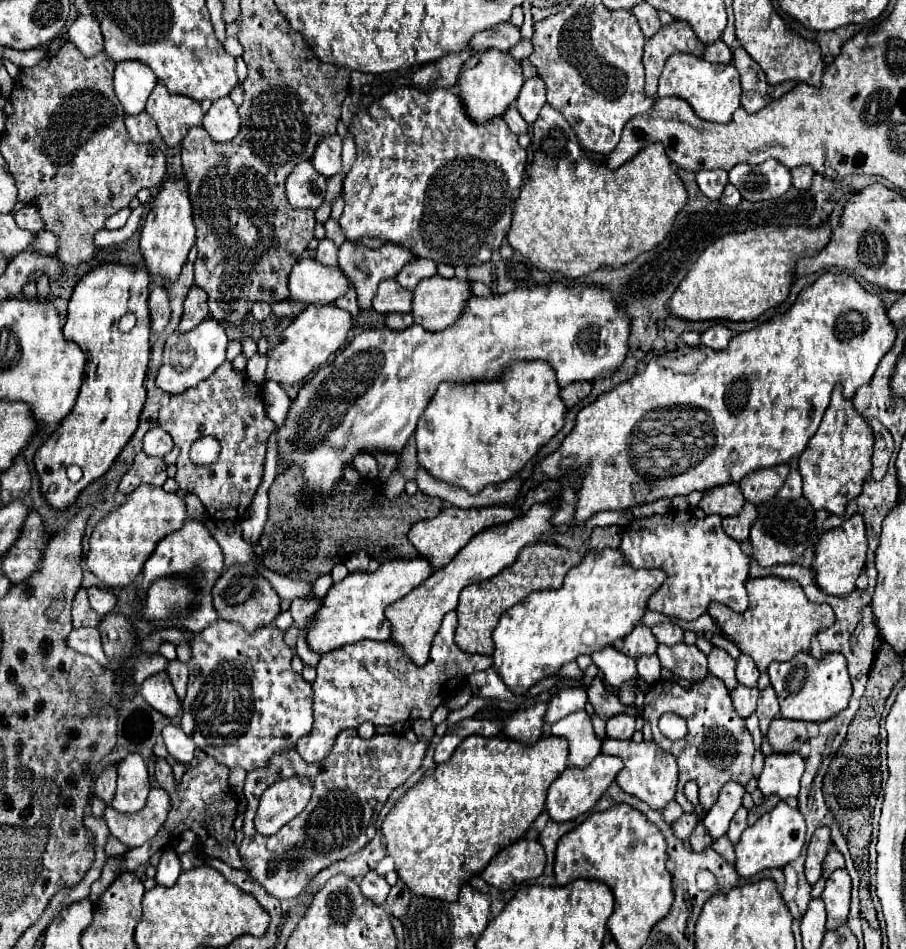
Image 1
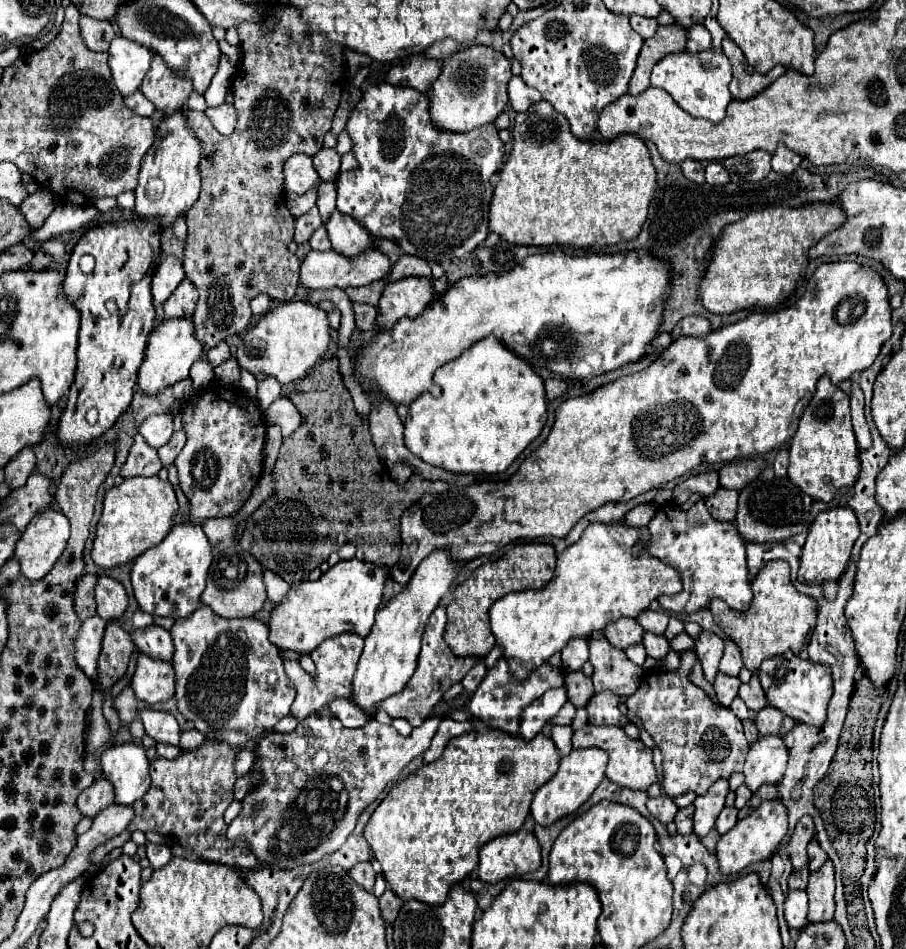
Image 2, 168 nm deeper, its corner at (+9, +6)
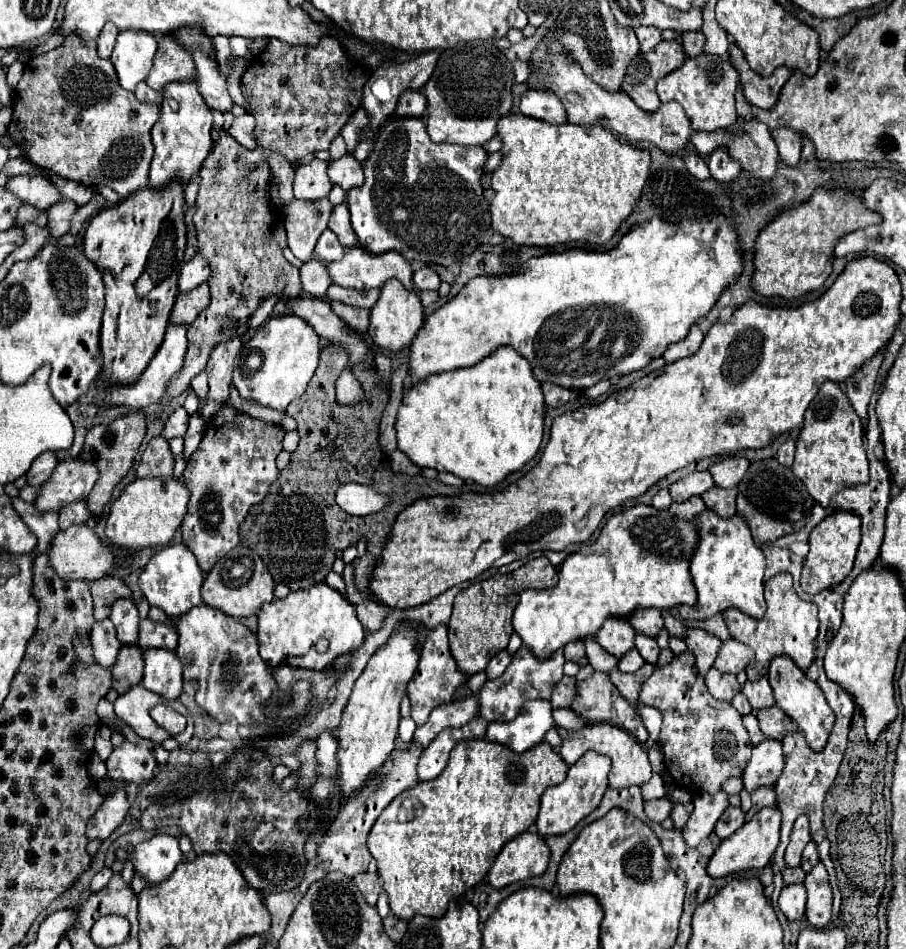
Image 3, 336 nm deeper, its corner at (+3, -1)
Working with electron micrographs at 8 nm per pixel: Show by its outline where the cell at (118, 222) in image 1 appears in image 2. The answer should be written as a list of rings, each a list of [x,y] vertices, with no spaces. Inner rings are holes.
[[[59,203],[55,211],[47,217],[43,227],[29,231],[29,239],[37,243],[45,243],[51,237],[61,237],[81,227],[89,227],[89,223],[95,221],[97,217],[99,217],[99,211],[95,205],[75,207],[71,203]]]

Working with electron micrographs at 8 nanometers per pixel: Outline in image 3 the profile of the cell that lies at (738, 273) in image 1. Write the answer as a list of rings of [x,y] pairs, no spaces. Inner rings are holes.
[[[817,188],[807,202],[781,212],[759,234],[753,274],[755,290],[763,296],[781,296],[791,300],[821,288],[831,274],[831,264],[835,258],[833,250],[837,240],[845,234],[851,234],[865,226],[873,226],[877,222],[881,222],[881,216],[865,208],[859,194],[841,188]]]

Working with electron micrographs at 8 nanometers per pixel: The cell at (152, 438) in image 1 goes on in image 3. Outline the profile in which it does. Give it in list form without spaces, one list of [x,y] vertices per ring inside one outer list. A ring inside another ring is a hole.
[[[175,408],[169,416],[169,420],[165,422],[163,428],[163,438],[171,440],[175,436],[185,436],[187,432],[187,422],[189,422],[189,414],[185,412],[185,408]]]

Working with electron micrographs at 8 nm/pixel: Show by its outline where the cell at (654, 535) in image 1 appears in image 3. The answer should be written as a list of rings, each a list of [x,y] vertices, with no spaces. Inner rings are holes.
[[[705,510],[697,518],[699,524],[699,548],[691,560],[691,576],[699,592],[695,606],[679,606],[679,614],[685,620],[707,620],[715,614],[725,612],[727,608],[739,608],[741,612],[761,618],[765,614],[763,598],[763,572],[765,572],[765,554],[755,546],[747,522],[741,516],[721,518],[713,510]]]

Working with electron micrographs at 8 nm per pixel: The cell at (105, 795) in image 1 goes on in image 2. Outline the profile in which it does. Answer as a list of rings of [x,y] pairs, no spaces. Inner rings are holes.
[[[101,777],[97,781],[93,781],[91,787],[83,789],[77,797],[77,807],[83,815],[89,815],[89,817],[95,817],[103,807],[109,807],[113,803],[115,795],[113,795],[113,787],[111,783]]]

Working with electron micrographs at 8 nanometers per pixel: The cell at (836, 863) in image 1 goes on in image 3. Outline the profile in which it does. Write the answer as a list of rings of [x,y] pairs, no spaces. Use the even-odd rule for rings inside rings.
[[[811,840],[811,842],[803,848],[803,854],[801,854],[801,868],[803,868],[805,872],[809,872],[811,866],[817,864],[817,860],[819,860],[819,856],[817,856],[817,844]]]

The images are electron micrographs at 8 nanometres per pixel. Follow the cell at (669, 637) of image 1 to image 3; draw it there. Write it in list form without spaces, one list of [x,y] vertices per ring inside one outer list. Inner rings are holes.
[[[637,610],[629,616],[629,622],[637,632],[647,634],[651,638],[655,638],[657,632],[663,628],[661,610]]]

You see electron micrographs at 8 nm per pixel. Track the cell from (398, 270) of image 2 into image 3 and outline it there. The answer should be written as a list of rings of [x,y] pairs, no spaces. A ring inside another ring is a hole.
[[[429,266],[419,268],[415,272],[413,280],[415,280],[415,284],[417,284],[419,290],[437,290],[441,286],[441,276],[435,270],[431,270]]]

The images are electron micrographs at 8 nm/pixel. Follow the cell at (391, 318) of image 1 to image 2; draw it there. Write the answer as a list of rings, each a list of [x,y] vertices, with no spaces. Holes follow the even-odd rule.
[[[353,303],[353,309],[355,309],[355,325],[359,329],[363,329],[363,331],[375,329],[377,315],[379,315],[377,307],[371,307],[371,305],[365,305],[365,303]]]

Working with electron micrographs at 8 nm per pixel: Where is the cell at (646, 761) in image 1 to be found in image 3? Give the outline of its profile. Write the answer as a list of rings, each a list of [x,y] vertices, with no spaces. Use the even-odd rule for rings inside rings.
[[[599,722],[599,724],[585,724],[579,730],[569,730],[567,738],[563,738],[559,754],[561,758],[571,766],[575,764],[587,750],[595,750],[599,754],[605,754],[611,758],[611,770],[609,770],[609,788],[627,788],[627,786],[641,786],[651,778],[651,764],[647,760],[647,752],[643,744],[637,744],[635,738],[625,732],[619,726]]]

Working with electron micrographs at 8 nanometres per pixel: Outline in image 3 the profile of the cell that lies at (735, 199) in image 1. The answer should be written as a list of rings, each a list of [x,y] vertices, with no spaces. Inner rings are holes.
[[[717,148],[717,150],[711,154],[709,170],[711,170],[711,176],[713,176],[715,180],[729,182],[729,180],[733,180],[733,178],[741,172],[741,164],[739,164],[735,158],[731,158],[725,148]]]

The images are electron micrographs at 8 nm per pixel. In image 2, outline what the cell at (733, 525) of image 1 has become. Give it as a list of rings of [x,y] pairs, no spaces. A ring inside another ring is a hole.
[[[721,487],[715,495],[707,497],[705,503],[707,503],[709,513],[711,513],[715,519],[735,521],[737,499],[739,499],[739,493],[737,493],[737,491],[731,491],[731,489],[723,489],[723,487]]]

